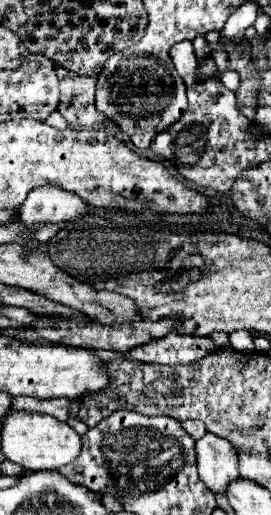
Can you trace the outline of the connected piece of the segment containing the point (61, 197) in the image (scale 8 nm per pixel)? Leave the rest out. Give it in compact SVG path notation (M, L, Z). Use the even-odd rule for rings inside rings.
M43 186L29 192L25 204L19 208L19 216L25 224L29 224L29 228L33 228L33 224L71 222L87 212L89 206L79 196L57 186Z

